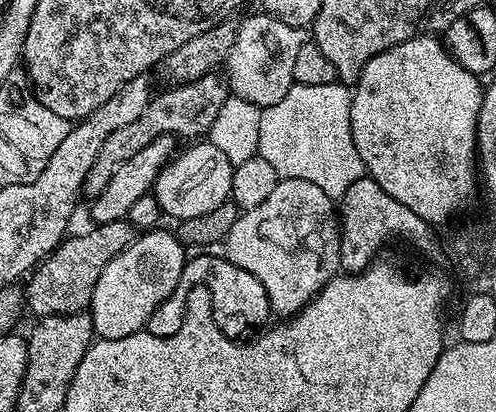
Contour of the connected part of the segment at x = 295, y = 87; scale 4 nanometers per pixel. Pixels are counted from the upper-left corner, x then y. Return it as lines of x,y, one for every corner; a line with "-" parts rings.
341,82
327,86
293,84
275,106
261,109
257,155
270,163
280,179
303,178
315,182
323,194
340,198
351,182
366,175
363,158
359,158
351,138
352,101
350,89

